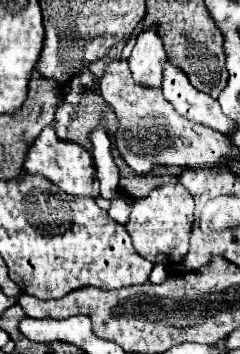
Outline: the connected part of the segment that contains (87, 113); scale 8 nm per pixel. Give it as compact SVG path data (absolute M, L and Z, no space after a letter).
M84 88L82 100L78 102L78 112L68 126L68 138L66 140L74 140L74 142L78 142L90 150L88 132L98 124L102 114L108 118L108 132L114 134L116 126L118 126L114 110L110 106L106 106L102 96L96 94L92 88Z

